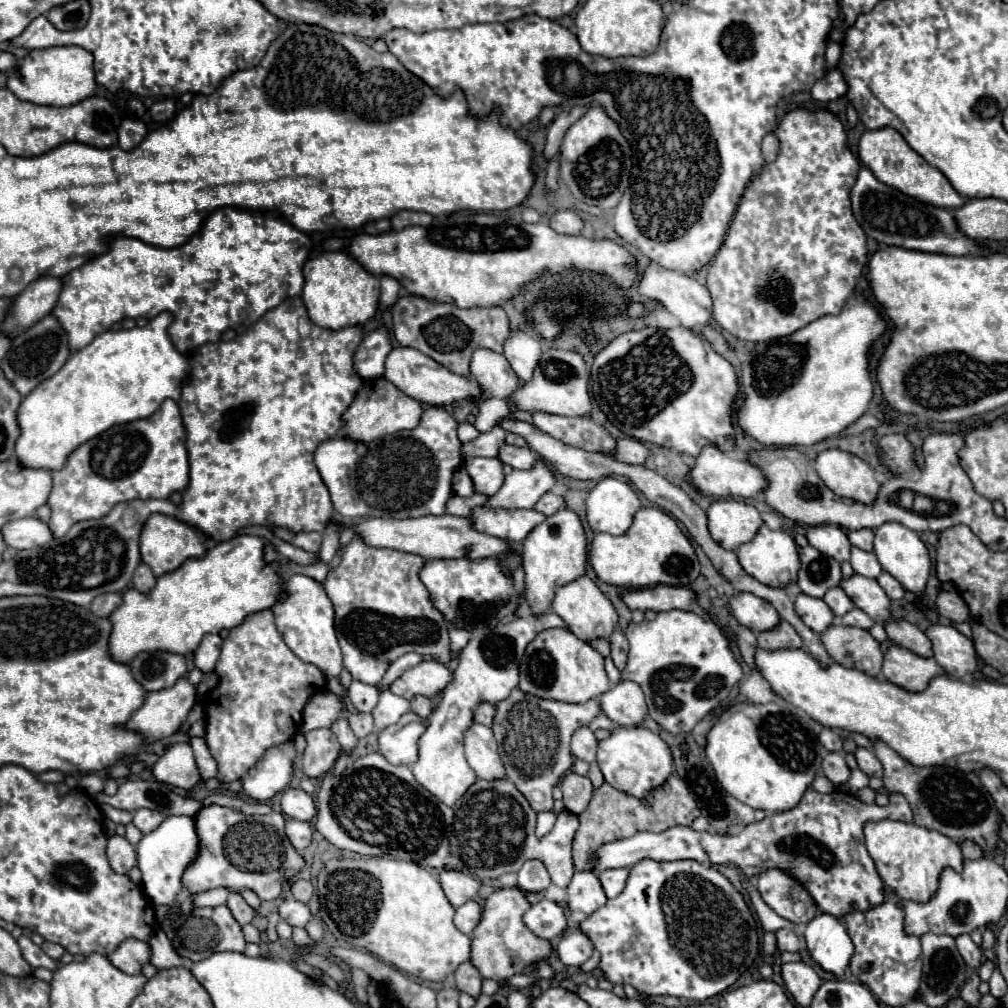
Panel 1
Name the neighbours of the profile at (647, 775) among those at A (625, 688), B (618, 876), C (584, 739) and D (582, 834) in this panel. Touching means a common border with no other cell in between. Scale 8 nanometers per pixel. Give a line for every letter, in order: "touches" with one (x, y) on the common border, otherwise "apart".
A: touches (627, 726)
B: apart
C: touches (596, 750)
D: touches (636, 796)

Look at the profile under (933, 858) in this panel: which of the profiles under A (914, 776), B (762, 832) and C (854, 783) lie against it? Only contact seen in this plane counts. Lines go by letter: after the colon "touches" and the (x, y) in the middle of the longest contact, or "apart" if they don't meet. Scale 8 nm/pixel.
A: touches (937, 832)
B: touches (869, 853)
C: apart

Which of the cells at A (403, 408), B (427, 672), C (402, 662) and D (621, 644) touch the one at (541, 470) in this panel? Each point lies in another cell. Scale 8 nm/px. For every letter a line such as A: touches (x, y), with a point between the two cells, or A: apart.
A: apart
B: apart
C: apart
D: apart

